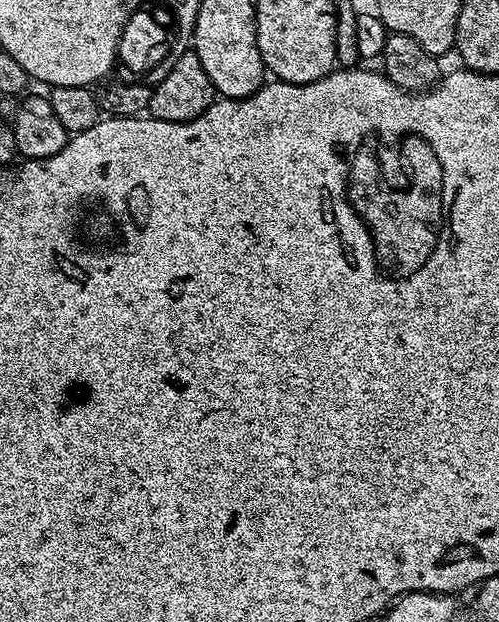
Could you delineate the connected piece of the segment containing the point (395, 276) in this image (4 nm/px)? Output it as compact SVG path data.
M354 141L354 149L342 149L342 201L347 201L346 209L354 213L358 225L362 225L362 233L366 233L366 241L370 241L374 277L378 277L378 281L394 281L394 285L402 285L402 281L418 277L418 273L430 265L430 257L438 253L436 245L442 245L442 233L446 233L446 217L450 217L450 213L446 213L446 165L442 165L442 157L438 157L434 141Z

